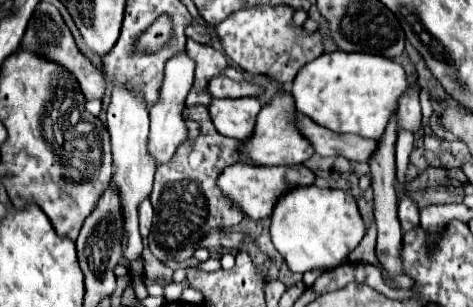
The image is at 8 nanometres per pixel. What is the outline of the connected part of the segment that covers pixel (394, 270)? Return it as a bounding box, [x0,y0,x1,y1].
[370,119,402,275]

